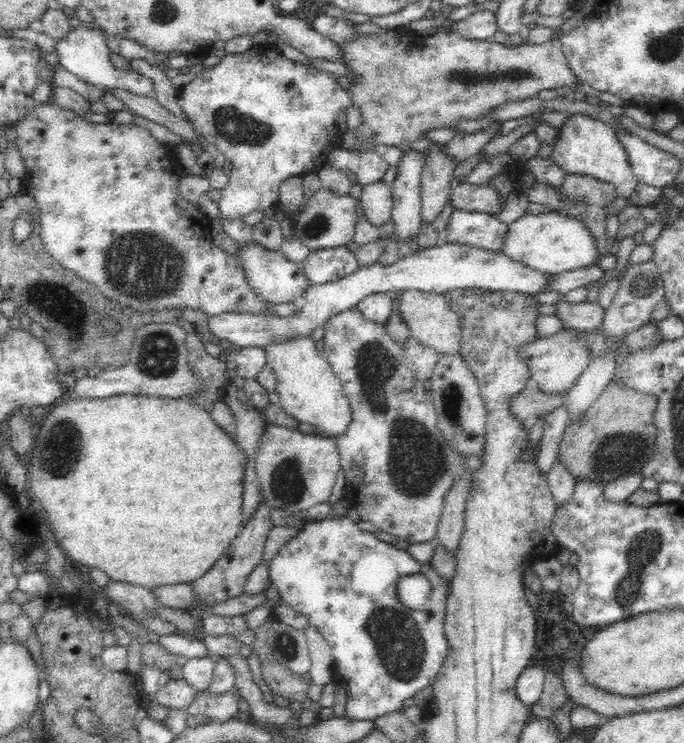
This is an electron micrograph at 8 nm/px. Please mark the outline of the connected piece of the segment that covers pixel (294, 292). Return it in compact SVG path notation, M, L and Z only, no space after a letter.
M240 243L238 245L239 263L246 271L246 281L256 296L264 302L275 304L292 304L301 295L306 296L308 278L305 276L302 267L298 267L292 260L288 260L282 251L272 250L258 243Z

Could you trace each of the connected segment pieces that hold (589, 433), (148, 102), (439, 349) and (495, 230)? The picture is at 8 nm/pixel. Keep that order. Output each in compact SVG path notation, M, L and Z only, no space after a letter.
M611 380L586 415L582 416L581 422L564 428L556 461L562 461L564 467L568 467L575 481L590 477L606 484L623 474L641 472L645 460L653 457L657 437L654 426L656 406L655 396L635 392Z
M102 88L106 94L112 94L125 103L126 108L134 114L143 116L152 122L157 122L172 130L172 132L186 139L188 144L196 142L198 134L195 133L191 123L184 121L180 116L170 113L162 107L154 97L142 96L120 88Z
M404 290L396 298L396 307L400 317L407 323L411 337L422 345L431 347L439 356L442 354L459 354L462 344L462 332L458 316L449 308L443 294Z
M455 208L446 226L448 243L500 251L506 240L507 224L487 212L470 212Z

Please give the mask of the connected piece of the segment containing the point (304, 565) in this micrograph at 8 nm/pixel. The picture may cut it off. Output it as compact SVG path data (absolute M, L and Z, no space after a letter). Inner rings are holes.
M347 515L339 518L328 516L322 520L307 521L302 530L290 538L283 548L272 558L269 566L269 580L273 585L279 588L279 596L282 602L292 606L296 612L300 612L308 619L310 625L316 627L322 637L326 639L328 645L330 645L331 653L336 670L336 682L344 688L346 693L346 709L345 716L348 719L373 719L382 716L392 711L398 711L402 709L402 702L406 698L413 698L414 694L418 690L426 688L426 686L432 685L432 683L438 678L439 670L445 659L446 653L449 651L447 640L444 634L444 617L446 614L445 602L449 595L450 582L444 580L442 576L438 576L437 571L432 568L430 563L422 564L417 562L407 551L395 548L394 545L385 543L378 539L378 537L372 532L362 530L356 522L350 520ZM408 574L423 574L430 581L431 595L429 601L420 609L410 609L398 599L397 584L402 576L408 576Z

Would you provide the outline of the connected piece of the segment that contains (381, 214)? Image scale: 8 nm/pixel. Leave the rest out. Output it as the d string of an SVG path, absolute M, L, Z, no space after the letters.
M378 181L362 187L358 200L359 210L366 215L370 223L380 227L391 219L393 207L391 184Z

